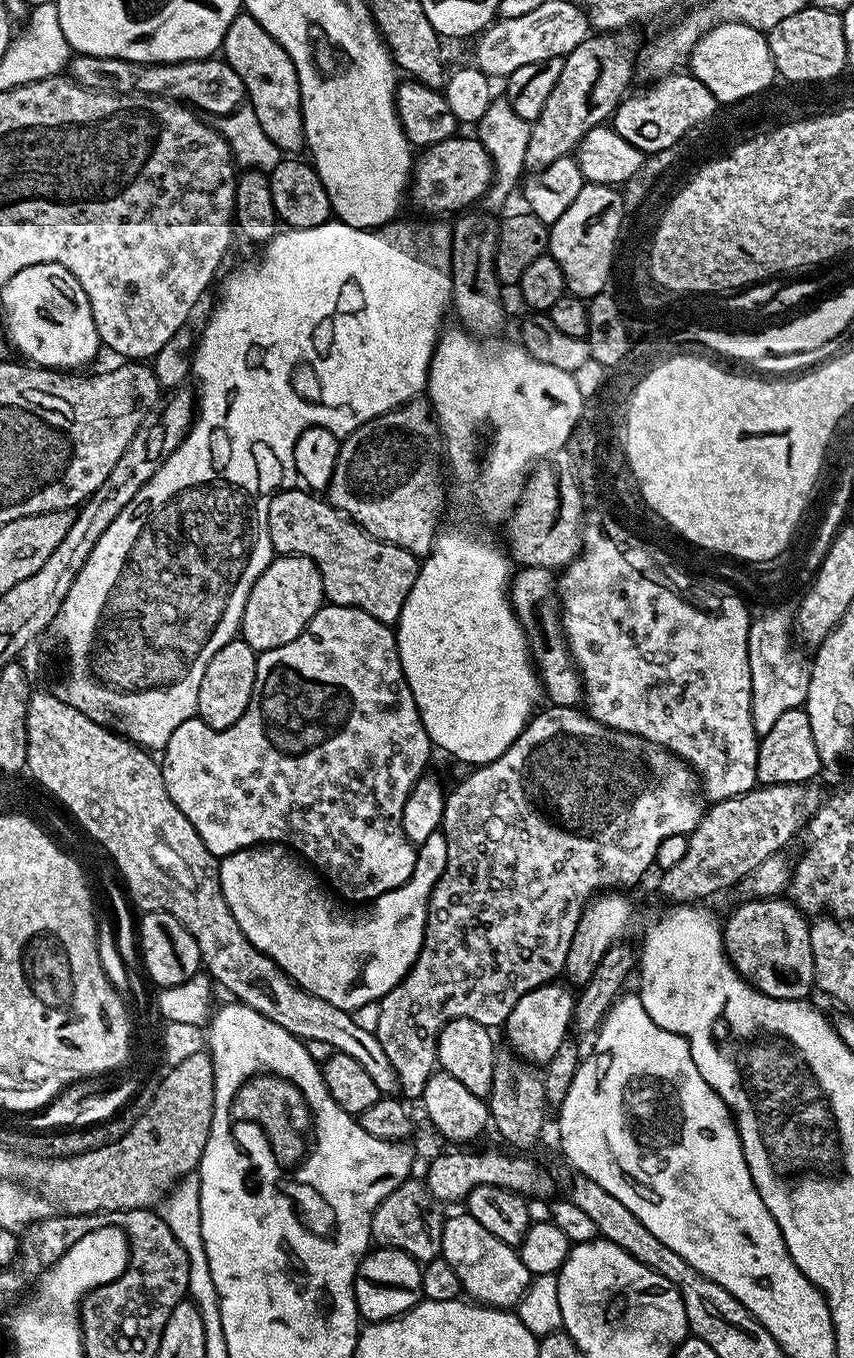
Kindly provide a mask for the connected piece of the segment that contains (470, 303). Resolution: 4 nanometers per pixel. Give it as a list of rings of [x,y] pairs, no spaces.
[[[468,210],[455,217],[456,225],[451,225],[452,237],[452,298],[451,307],[456,308],[456,316],[467,331],[480,338],[488,335],[504,320],[504,304],[500,301],[502,285],[496,273],[496,251],[500,220],[491,211]]]

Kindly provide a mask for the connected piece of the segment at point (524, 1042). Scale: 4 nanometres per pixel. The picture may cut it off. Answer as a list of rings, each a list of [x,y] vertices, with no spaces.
[[[560,983],[543,984],[518,998],[514,1010],[510,1010],[507,1022],[502,1025],[502,1032],[508,1035],[507,1047],[532,1066],[547,1065],[557,1053],[558,1046],[569,1039],[576,996],[568,993],[567,983]]]

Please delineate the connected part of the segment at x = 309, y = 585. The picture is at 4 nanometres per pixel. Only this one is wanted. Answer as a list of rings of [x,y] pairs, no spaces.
[[[277,555],[254,582],[246,598],[239,635],[257,654],[286,646],[286,642],[294,642],[302,634],[310,618],[325,603],[322,574],[316,563],[305,556]]]

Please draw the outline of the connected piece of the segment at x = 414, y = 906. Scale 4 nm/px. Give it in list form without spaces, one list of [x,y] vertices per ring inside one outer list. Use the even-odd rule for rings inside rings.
[[[438,831],[430,834],[430,838],[426,838],[426,842],[422,842],[416,848],[416,869],[412,871],[411,878],[401,888],[395,888],[386,894],[377,896],[375,900],[365,903],[363,906],[345,906],[335,895],[328,896],[329,889],[322,883],[321,877],[299,855],[293,854],[283,844],[269,842],[254,848],[243,848],[234,854],[223,857],[220,860],[220,885],[222,886],[222,894],[242,930],[242,934],[246,934],[246,938],[259,952],[271,958],[299,988],[305,988],[310,994],[322,998],[322,1002],[330,1002],[330,1006],[338,1006],[338,1010],[353,1013],[358,1006],[379,1002],[387,992],[394,990],[394,986],[398,986],[401,978],[411,970],[412,963],[418,958],[420,947],[424,941],[424,927],[428,921],[428,899],[432,893],[432,887],[436,885],[442,874],[442,870],[446,870],[446,838],[443,831]]]

